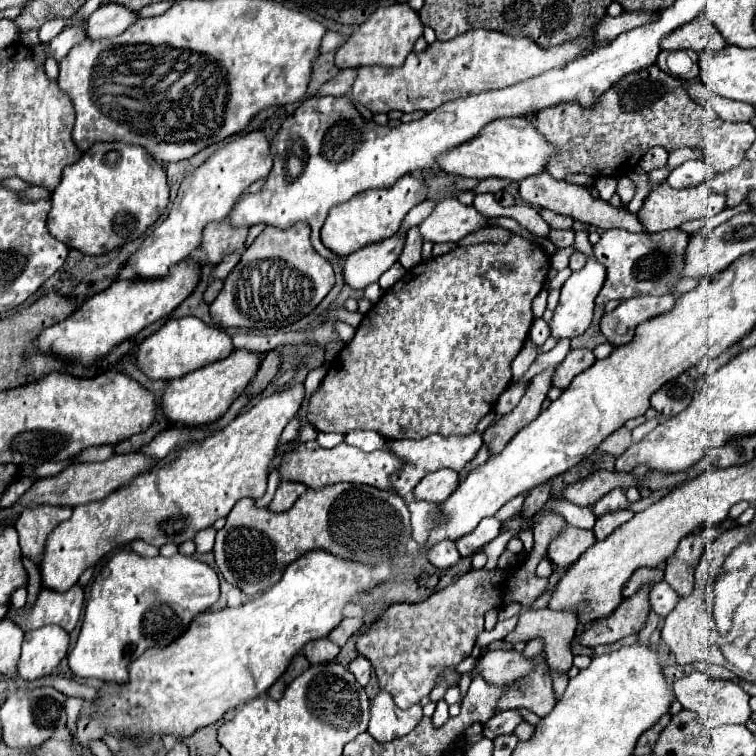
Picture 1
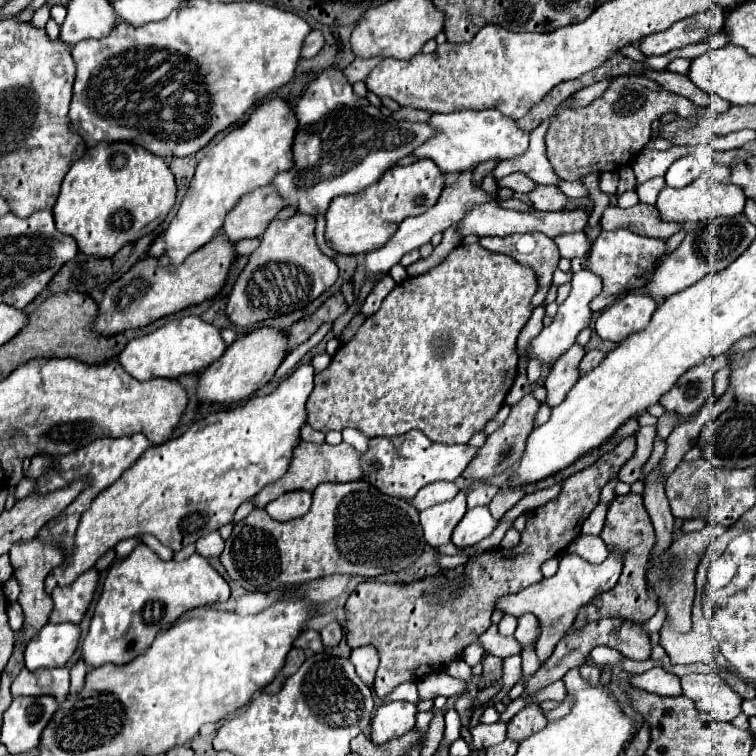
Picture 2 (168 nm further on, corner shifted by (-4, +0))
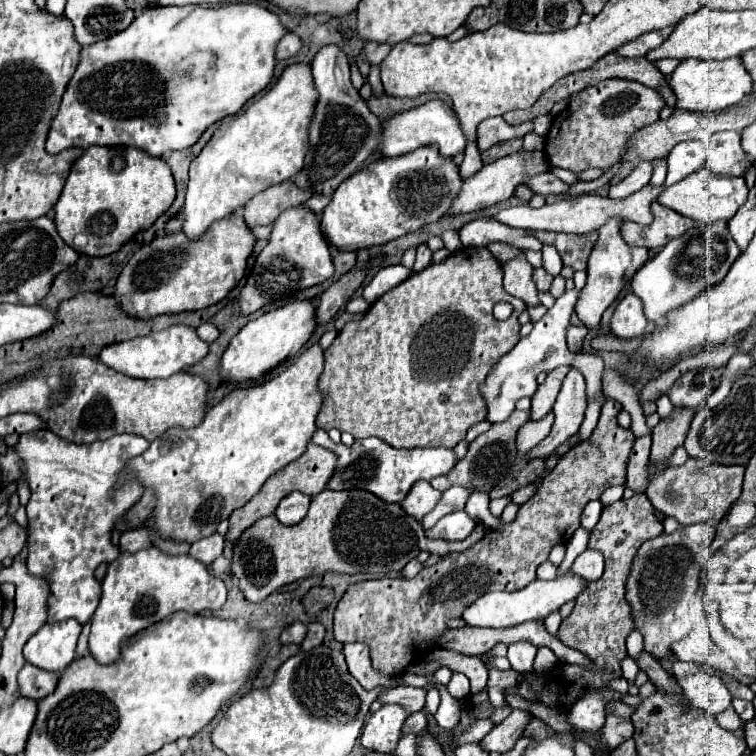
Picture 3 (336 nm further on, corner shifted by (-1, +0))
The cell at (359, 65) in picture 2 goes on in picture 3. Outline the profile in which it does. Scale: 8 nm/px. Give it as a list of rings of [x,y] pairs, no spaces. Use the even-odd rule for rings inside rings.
[[[367,43],[365,45],[365,55],[367,55],[367,61],[369,61],[369,65],[379,65],[385,57],[387,57],[387,53],[391,51],[391,47],[389,45],[385,45],[385,43]]]

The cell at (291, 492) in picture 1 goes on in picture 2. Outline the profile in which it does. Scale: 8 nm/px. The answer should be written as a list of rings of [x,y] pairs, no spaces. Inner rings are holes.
[[[292,491],[292,493],[280,495],[264,509],[276,521],[292,521],[296,517],[302,517],[310,509],[310,503],[312,503],[310,491]]]

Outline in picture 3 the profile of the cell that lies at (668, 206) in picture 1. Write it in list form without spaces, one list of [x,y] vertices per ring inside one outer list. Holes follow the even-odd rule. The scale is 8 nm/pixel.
[[[701,167],[699,171],[685,177],[677,185],[665,187],[665,191],[659,195],[657,201],[661,205],[689,217],[689,219],[695,219],[699,223],[709,225],[709,223],[715,223],[715,221],[729,221],[737,213],[737,209],[745,203],[747,193],[749,193],[749,189],[747,189],[743,177],[713,175],[707,167]]]

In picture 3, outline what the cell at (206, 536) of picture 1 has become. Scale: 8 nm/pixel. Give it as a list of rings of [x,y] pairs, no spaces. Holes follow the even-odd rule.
[[[213,533],[213,535],[193,543],[189,549],[189,555],[205,565],[211,565],[223,553],[223,545],[225,545],[225,539],[219,533]]]

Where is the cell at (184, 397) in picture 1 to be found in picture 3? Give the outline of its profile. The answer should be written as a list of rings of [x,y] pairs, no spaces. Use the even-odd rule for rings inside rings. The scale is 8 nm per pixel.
[[[297,299],[287,305],[267,311],[261,317],[249,321],[237,337],[231,339],[227,351],[221,357],[221,375],[225,381],[251,381],[265,375],[269,369],[277,367],[285,359],[299,353],[299,349],[309,341],[315,331],[315,311],[313,299]]]

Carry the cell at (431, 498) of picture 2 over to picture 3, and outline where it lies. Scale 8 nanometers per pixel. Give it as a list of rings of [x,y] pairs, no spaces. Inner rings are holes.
[[[417,481],[411,487],[409,495],[403,499],[401,507],[405,509],[405,513],[413,515],[419,521],[421,517],[425,517],[431,511],[431,507],[437,505],[439,499],[441,499],[441,491],[433,489],[429,481]]]

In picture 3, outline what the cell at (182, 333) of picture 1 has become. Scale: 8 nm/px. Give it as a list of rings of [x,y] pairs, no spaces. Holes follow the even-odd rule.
[[[173,325],[163,331],[153,331],[145,337],[135,337],[131,341],[121,341],[105,347],[105,351],[99,353],[99,361],[117,373],[123,373],[127,377],[139,377],[139,379],[165,379],[173,373],[179,373],[183,369],[189,369],[191,365],[199,363],[209,351],[209,345],[201,341],[193,327],[185,325]]]

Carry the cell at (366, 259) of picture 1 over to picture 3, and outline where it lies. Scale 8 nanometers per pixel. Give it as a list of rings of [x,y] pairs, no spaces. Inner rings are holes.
[[[517,151],[515,155],[507,155],[507,157],[501,157],[489,165],[483,165],[483,169],[479,173],[475,173],[471,179],[463,181],[461,193],[453,201],[453,205],[445,217],[471,213],[471,211],[479,211],[485,207],[499,205],[499,203],[507,201],[509,197],[513,197],[517,185],[521,185],[525,179],[529,179],[533,175],[541,175],[545,171],[549,171],[549,161],[545,159],[543,151],[531,151],[531,155],[529,155],[529,151]]]

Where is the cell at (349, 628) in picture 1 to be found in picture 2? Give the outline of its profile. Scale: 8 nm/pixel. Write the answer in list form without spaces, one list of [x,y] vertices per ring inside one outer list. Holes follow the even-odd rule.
[[[332,621],[332,623],[328,623],[328,625],[320,631],[320,635],[322,635],[322,643],[332,649],[332,647],[336,647],[336,645],[340,643],[340,639],[344,637],[342,625],[340,625],[338,621]]]

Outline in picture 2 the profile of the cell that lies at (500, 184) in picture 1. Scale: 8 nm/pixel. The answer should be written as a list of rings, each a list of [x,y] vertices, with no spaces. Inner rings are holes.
[[[510,173],[498,181],[498,187],[508,187],[516,193],[530,193],[536,187],[536,183],[524,173]]]

